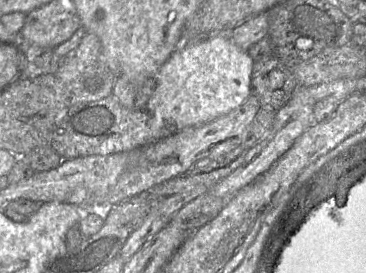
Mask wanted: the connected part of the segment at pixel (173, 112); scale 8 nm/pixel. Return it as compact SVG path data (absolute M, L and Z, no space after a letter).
M216 34L195 43L180 45L156 74L154 93L146 110L153 118L164 119L165 124L174 125L175 133L211 122L241 106L252 94L253 68L254 62L248 51L238 47L230 34Z

